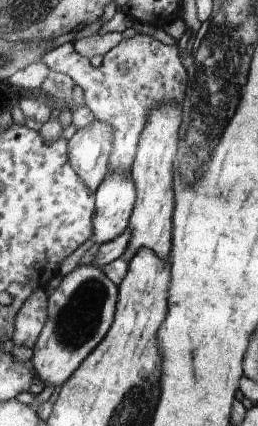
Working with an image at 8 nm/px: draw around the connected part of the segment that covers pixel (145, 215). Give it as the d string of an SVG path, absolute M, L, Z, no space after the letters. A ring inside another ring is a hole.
M168 106L154 113L143 131L139 151L133 165L138 201L131 217L130 226L133 227L134 233L128 251L124 255L126 261L130 261L140 248L156 250L156 253L164 257L168 255L172 247L174 209L176 209L176 191L172 183L174 183L176 170L178 170L180 123L182 123L180 108Z

